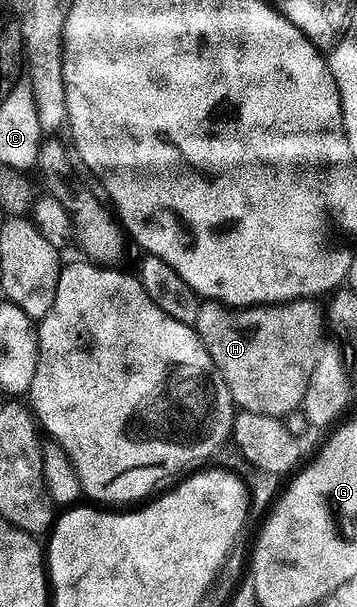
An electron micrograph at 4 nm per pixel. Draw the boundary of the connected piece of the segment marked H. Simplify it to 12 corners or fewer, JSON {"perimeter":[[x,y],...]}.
{"perimeter":[[203,301],[193,327],[239,411],[301,407],[324,314]]}

